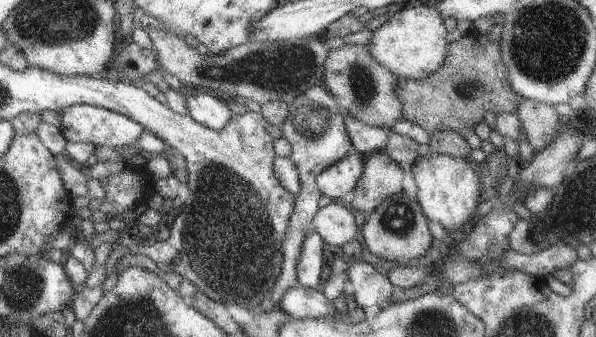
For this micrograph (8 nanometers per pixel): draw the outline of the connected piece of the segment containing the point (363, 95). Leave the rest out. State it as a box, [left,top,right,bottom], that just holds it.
[321,44,402,129]

